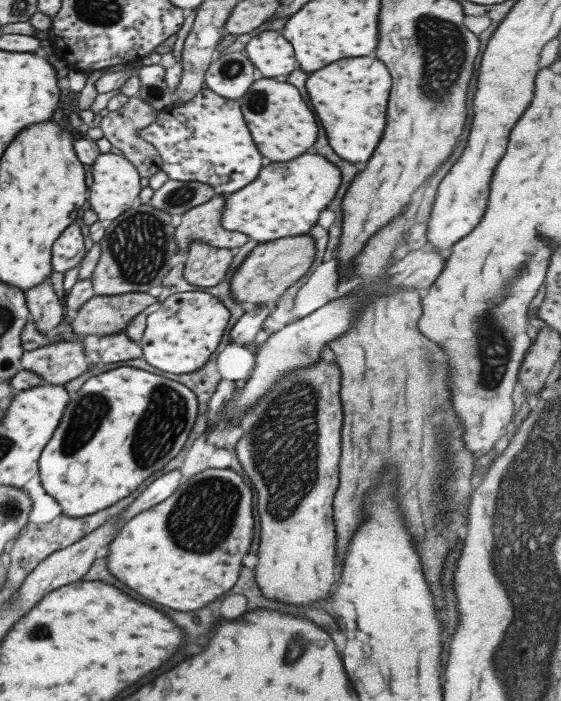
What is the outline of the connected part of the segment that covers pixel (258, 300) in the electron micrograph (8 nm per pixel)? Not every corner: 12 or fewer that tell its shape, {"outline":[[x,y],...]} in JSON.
{"outline":[[313,236],[258,243],[230,281],[245,308],[271,306],[308,272]]}

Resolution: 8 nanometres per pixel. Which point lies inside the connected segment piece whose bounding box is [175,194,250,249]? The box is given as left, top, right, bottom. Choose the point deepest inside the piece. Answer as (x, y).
(202, 222)

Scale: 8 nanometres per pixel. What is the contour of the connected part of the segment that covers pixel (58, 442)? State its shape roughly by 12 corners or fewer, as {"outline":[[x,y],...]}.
{"outline":[[112,368],[74,392],[39,458],[82,518],[186,444],[191,388]]}

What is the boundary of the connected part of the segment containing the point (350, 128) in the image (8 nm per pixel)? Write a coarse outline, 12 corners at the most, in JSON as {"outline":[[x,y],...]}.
{"outline":[[376,56],[338,60],[306,88],[334,152],[368,162],[392,88]]}

